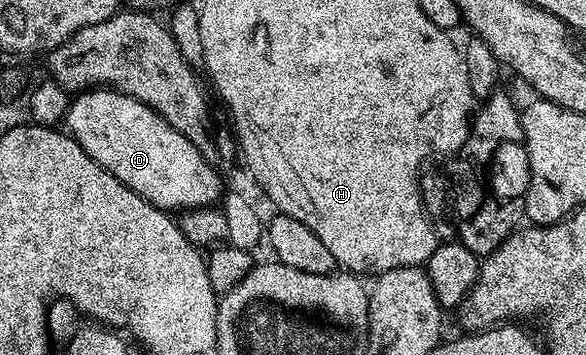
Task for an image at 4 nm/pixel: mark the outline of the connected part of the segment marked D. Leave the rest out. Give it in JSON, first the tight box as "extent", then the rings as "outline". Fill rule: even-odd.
{"extent":[67,89,226,213],"outline":[[[89,89],[79,92],[68,104],[67,123],[72,138],[92,160],[118,177],[122,185],[138,193],[138,197],[161,207],[163,211],[179,213],[195,207],[211,207],[219,204],[225,194],[226,187],[220,184],[221,172],[212,167],[202,153],[198,153],[192,142],[182,137],[182,133],[178,133],[178,129],[170,126],[154,109],[134,97],[123,95],[121,91]]]}

